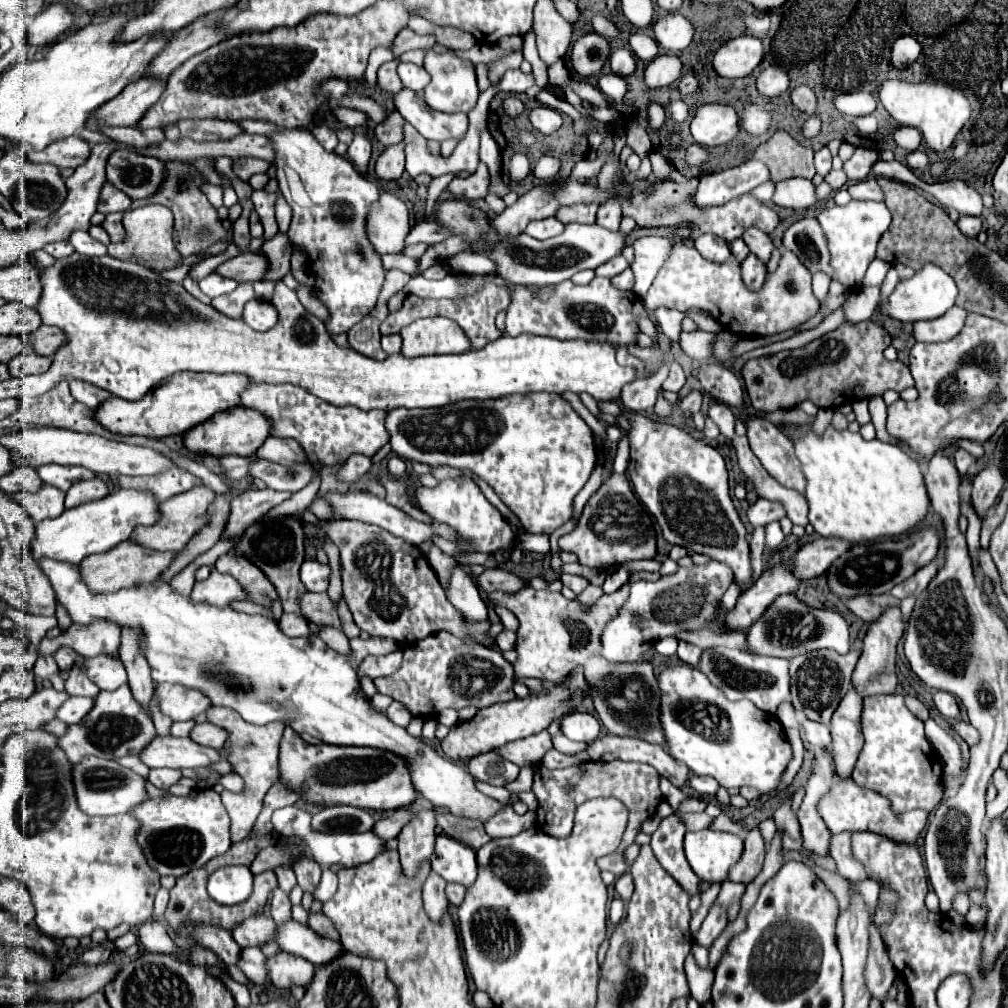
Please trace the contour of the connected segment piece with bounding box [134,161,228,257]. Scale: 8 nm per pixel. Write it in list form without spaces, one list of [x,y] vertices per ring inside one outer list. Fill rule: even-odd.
[[[168,161],[166,163],[166,177],[160,187],[160,191],[154,197],[148,197],[144,201],[136,201],[134,205],[144,205],[144,203],[162,203],[174,213],[174,245],[176,249],[184,255],[196,255],[204,247],[208,247],[214,241],[220,241],[226,237],[226,229],[222,227],[222,221],[216,215],[216,209],[210,205],[210,201],[200,193],[200,185],[206,183],[200,175],[200,171],[192,163],[178,163],[178,161]],[[202,231],[208,231],[208,235],[200,235]]]

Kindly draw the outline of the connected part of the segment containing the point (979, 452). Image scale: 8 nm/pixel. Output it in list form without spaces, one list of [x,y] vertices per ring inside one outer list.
[[[960,440],[953,445],[950,445],[950,447],[962,447],[962,449],[968,451],[971,455],[976,457],[976,459],[980,459],[984,455],[982,445],[970,440]]]

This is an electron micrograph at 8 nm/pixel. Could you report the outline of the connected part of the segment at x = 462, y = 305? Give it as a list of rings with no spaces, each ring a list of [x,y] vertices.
[[[486,281],[486,285],[476,293],[476,295],[466,295],[466,297],[460,297],[460,299],[420,299],[420,297],[406,297],[404,301],[404,307],[396,313],[390,313],[386,317],[386,321],[382,323],[380,331],[382,335],[390,335],[390,333],[398,333],[402,327],[414,323],[416,319],[424,319],[424,317],[448,317],[448,319],[454,319],[462,331],[466,333],[466,337],[470,339],[470,345],[472,349],[480,349],[484,347],[486,343],[498,339],[502,333],[498,331],[498,327],[494,325],[494,317],[502,311],[502,309],[508,309],[510,305],[510,293],[506,291],[506,287],[500,287],[492,281]]]

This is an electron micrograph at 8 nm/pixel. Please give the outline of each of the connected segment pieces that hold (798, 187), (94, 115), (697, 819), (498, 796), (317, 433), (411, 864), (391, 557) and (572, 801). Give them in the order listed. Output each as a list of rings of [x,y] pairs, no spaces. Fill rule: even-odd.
[[[784,179],[776,183],[776,191],[772,195],[774,205],[788,207],[788,209],[808,209],[816,203],[814,185],[808,179]]]
[[[142,77],[136,83],[128,85],[124,93],[116,95],[112,101],[100,105],[100,109],[92,111],[86,129],[100,131],[104,125],[110,127],[132,127],[136,125],[150,105],[154,105],[164,91],[164,83],[156,79]]]
[[[676,811],[676,815],[686,825],[686,831],[700,831],[712,823],[712,819],[706,813],[678,813]]]
[[[478,781],[478,789],[482,791],[482,793],[486,793],[488,797],[494,797],[496,801],[500,801],[500,803],[508,803],[510,801],[510,791],[506,789],[506,787],[494,787],[494,785],[488,785],[488,783],[480,783]]]
[[[250,385],[240,393],[240,407],[260,411],[270,421],[272,437],[296,439],[310,463],[336,467],[354,453],[372,457],[380,447],[388,443],[388,433],[384,429],[384,411],[362,411],[352,405],[336,407],[332,403],[320,401],[318,397],[312,397],[306,389],[300,389],[296,385]]]
[[[422,797],[404,809],[412,809],[414,817],[402,827],[396,839],[398,839],[398,853],[400,853],[400,863],[404,867],[404,873],[412,877],[420,861],[432,857],[436,821],[434,821],[432,805]]]
[[[320,519],[316,525],[340,549],[344,597],[362,631],[368,631],[372,637],[390,637],[402,645],[416,643],[438,631],[448,631],[460,639],[474,639],[486,647],[494,645],[488,637],[490,623],[464,621],[462,613],[446,599],[444,589],[420,547],[362,521]]]
[[[586,761],[568,769],[558,769],[558,771],[548,771],[544,765],[538,763],[532,765],[534,770],[534,782],[532,791],[538,797],[538,827],[552,837],[568,837],[572,831],[574,823],[574,811],[576,805],[586,801],[588,797],[616,797],[626,803],[630,811],[628,827],[624,833],[624,839],[618,847],[616,853],[598,859],[597,865],[602,871],[612,871],[616,877],[626,873],[628,863],[624,857],[624,851],[628,845],[634,843],[634,837],[640,833],[640,825],[656,813],[658,803],[662,801],[662,793],[658,789],[658,773],[650,765],[644,763],[628,763],[628,761],[610,761],[610,763],[600,763],[600,761]]]

